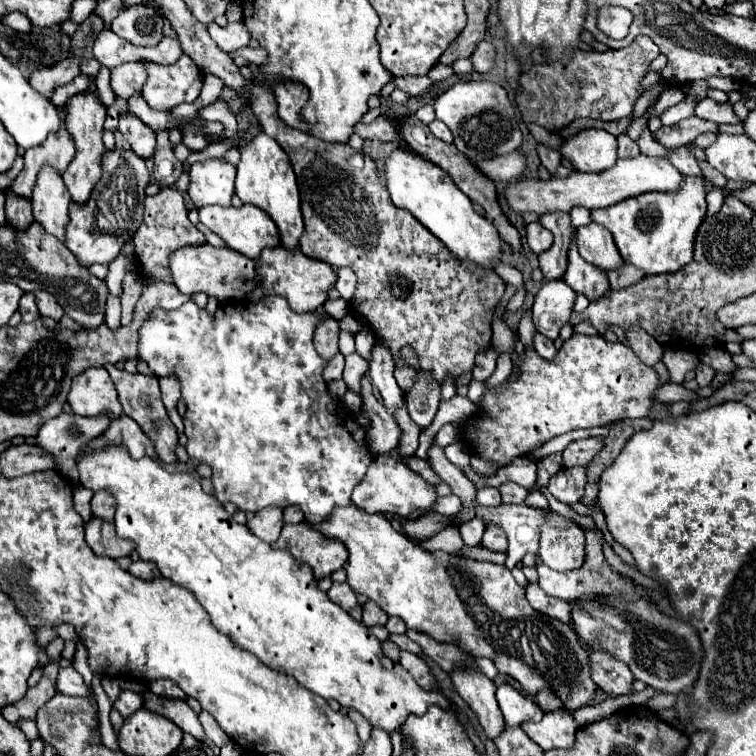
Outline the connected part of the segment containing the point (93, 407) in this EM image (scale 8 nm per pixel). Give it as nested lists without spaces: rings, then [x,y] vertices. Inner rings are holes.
[[[88,368],[78,374],[72,380],[68,404],[80,416],[98,416],[102,412],[110,412],[114,418],[122,416],[114,382],[104,368]]]

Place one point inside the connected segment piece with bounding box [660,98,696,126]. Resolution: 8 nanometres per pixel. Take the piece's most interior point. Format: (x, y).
(685, 109)

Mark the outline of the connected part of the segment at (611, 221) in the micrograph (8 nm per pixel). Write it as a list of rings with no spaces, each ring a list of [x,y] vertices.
[[[686,176],[686,184],[678,192],[644,192],[642,196],[590,212],[592,222],[612,232],[624,262],[638,266],[646,274],[676,272],[692,262],[696,232],[704,216],[706,188],[700,176]]]

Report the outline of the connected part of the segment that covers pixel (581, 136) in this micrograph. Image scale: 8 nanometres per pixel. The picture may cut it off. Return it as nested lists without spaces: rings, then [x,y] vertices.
[[[584,128],[584,130],[576,132],[574,136],[564,138],[564,142],[562,142],[558,152],[572,162],[574,170],[580,170],[580,172],[602,172],[602,170],[612,168],[616,164],[616,138],[612,134],[608,134],[606,130]]]

